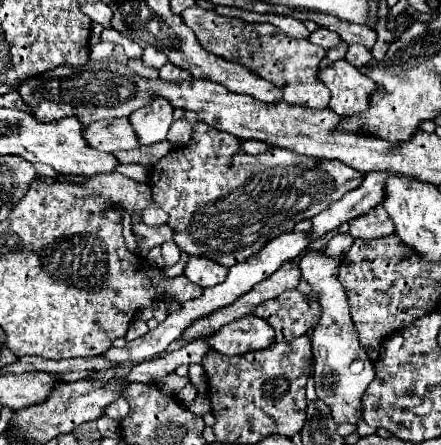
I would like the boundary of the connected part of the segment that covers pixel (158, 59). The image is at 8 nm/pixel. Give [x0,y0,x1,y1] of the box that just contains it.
[142,46,168,68]

